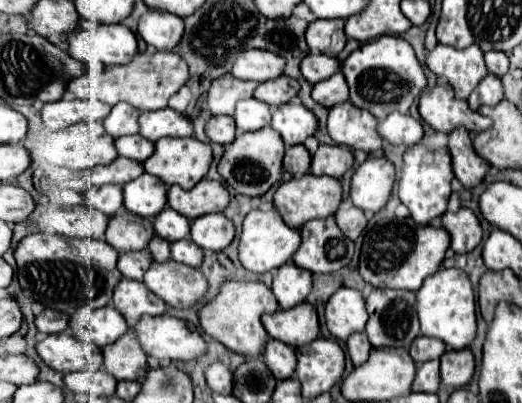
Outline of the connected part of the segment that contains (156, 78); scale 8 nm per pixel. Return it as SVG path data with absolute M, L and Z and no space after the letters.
M147 52L137 54L129 64L125 66L107 66L105 72L101 72L99 76L81 76L75 78L67 84L67 90L75 96L75 98L95 98L101 100L105 104L115 106L117 102L129 102L133 104L137 110L141 112L149 112L149 110L161 110L167 108L167 102L173 94L179 92L179 88L189 80L189 72L187 72L187 64L181 56L177 56L175 52L165 52L165 62L161 58L149 56Z

